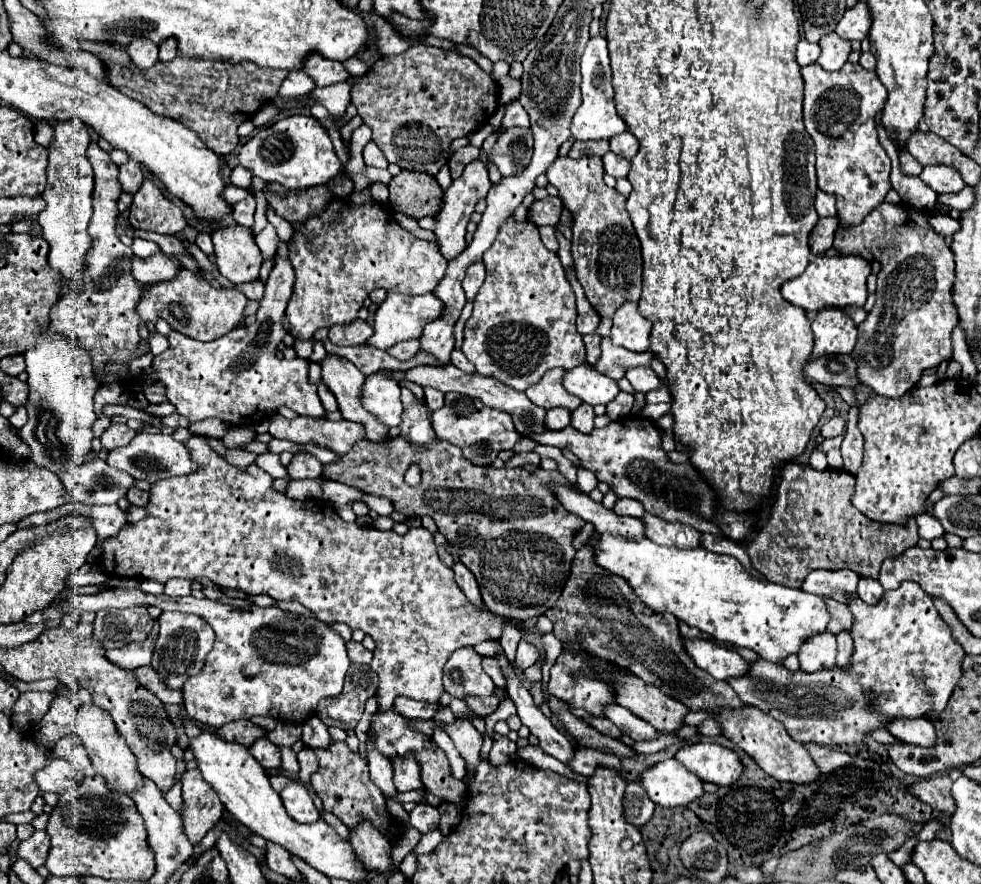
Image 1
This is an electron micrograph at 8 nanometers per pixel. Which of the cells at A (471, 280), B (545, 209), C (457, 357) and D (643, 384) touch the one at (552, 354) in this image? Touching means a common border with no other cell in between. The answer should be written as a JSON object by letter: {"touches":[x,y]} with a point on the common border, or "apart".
{"A":{"touches":[484,278]},"B":{"touches":[532,222]},"C":{"touches":[468,359]},"D":"apart"}

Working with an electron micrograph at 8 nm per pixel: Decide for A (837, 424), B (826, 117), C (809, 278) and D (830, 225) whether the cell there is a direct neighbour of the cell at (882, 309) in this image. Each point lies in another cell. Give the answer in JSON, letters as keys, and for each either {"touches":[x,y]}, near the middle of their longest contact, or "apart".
{"A":"apart","B":{"touches":[864,218]},"C":{"touches":[855,254]},"D":{"touches":[834,237]}}

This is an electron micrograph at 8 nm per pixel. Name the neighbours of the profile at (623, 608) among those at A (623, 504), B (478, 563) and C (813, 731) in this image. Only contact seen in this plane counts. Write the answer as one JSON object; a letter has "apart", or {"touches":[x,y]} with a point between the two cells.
{"A":"apart","B":{"touches":[568,577]},"C":{"touches":[735,692]}}

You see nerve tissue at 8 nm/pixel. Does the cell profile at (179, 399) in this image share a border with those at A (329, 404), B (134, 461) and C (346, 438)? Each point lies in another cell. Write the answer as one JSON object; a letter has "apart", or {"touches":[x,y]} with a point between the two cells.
{"A":{"touches":[319,397]},"B":"apart","C":{"touches":[310,416]}}

